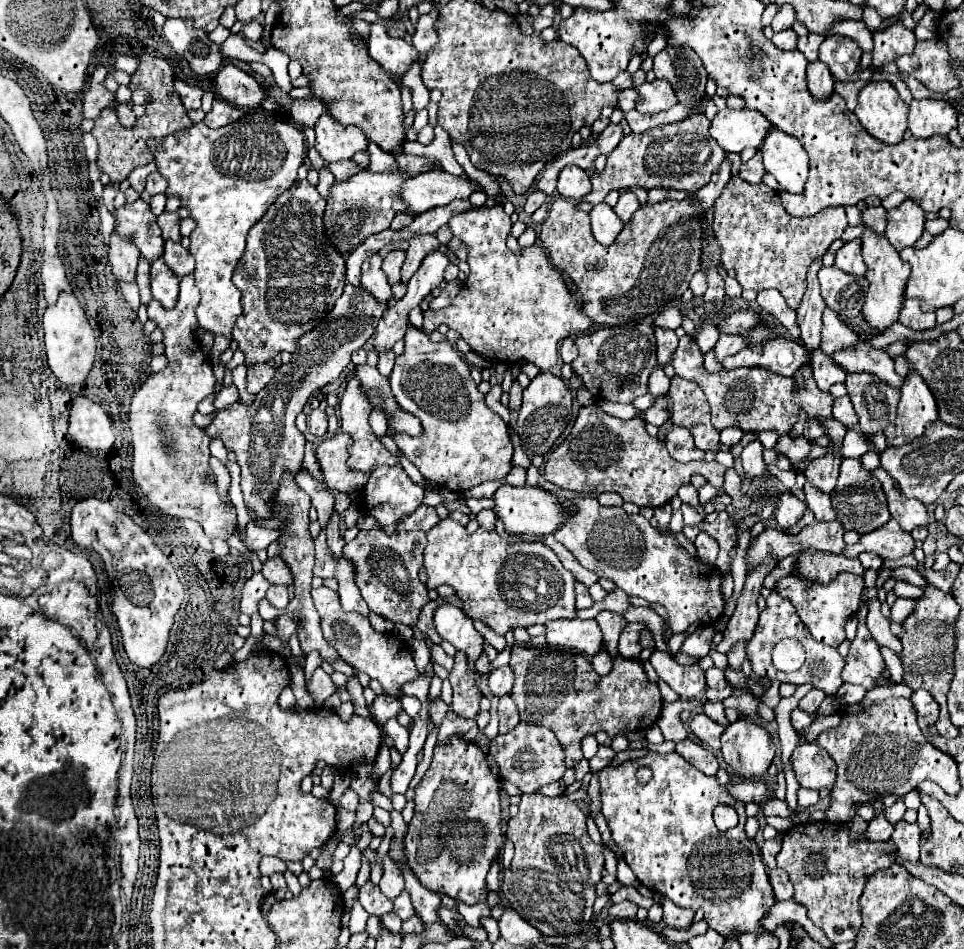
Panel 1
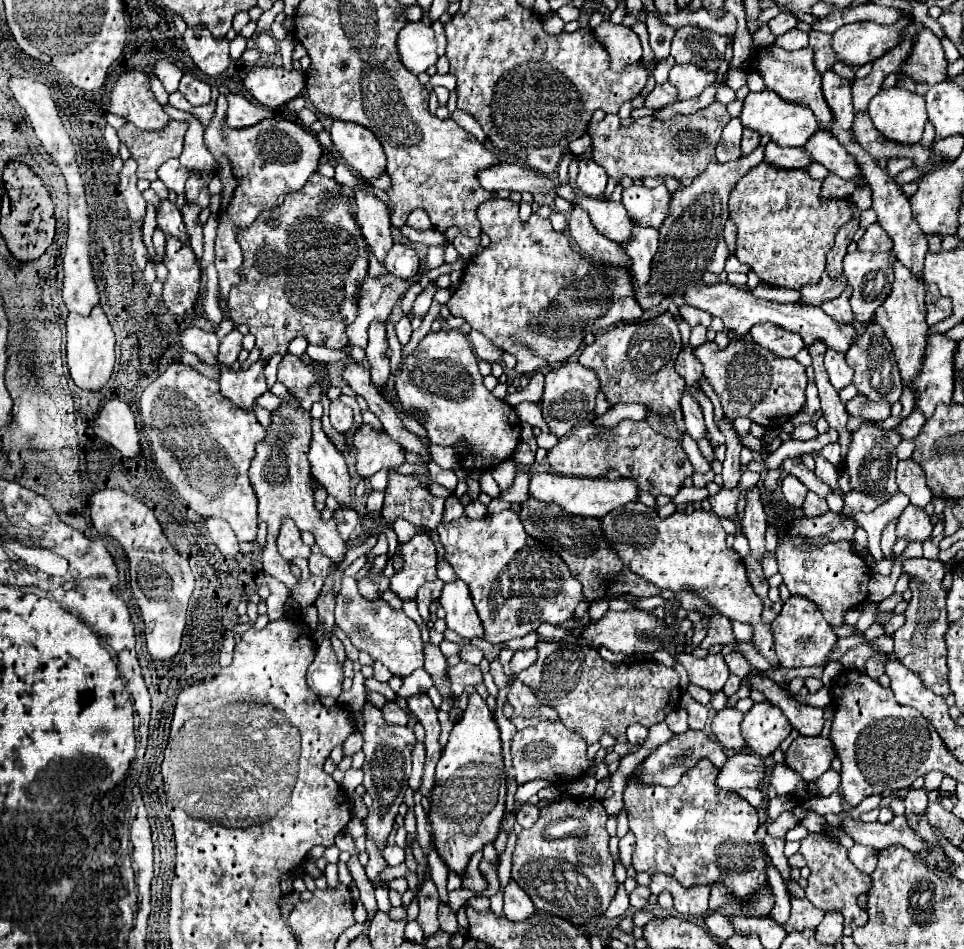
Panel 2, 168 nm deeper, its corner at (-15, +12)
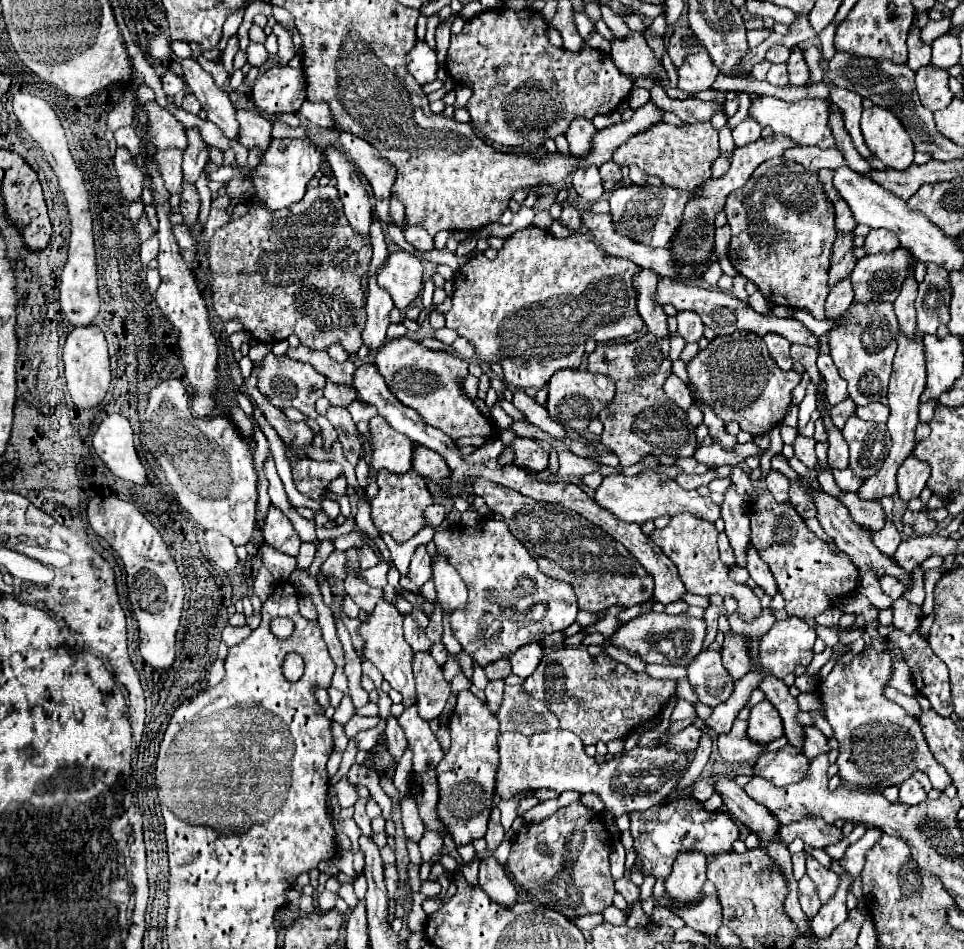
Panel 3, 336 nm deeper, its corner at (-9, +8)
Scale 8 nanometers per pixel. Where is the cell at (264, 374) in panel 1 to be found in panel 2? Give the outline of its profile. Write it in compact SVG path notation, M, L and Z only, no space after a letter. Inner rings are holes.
M286 354L282 362L278 364L278 380L298 396L304 408L310 410L310 406L320 400L320 386L318 376L310 366L304 366L298 356Z

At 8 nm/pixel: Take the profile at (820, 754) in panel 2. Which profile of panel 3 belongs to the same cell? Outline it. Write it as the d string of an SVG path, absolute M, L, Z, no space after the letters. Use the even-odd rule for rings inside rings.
M786 744L778 752L762 754L754 764L754 776L768 780L774 786L788 786L802 780L808 770L808 758Z

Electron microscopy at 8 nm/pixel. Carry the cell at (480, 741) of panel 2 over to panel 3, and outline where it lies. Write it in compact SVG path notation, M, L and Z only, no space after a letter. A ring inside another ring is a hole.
M470 690L458 694L456 710L450 718L452 746L436 766L440 804L438 816L446 824L458 846L464 846L486 834L486 824L490 818L490 804L494 798L494 778L498 770L498 720L488 710L486 702L476 698Z

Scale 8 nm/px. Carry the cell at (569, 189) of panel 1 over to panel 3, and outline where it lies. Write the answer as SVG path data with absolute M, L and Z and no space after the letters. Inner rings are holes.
M590 166L588 170L576 170L572 176L572 186L578 196L586 198L588 202L596 202L604 194L602 178L596 166Z

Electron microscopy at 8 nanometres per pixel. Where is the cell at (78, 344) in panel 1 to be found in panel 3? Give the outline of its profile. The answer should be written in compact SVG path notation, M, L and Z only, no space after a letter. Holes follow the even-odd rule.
M80 326L68 334L66 344L64 344L64 366L66 366L64 374L66 374L68 392L76 408L86 410L86 408L98 406L104 400L111 382L108 348L106 348L104 334L98 326Z

